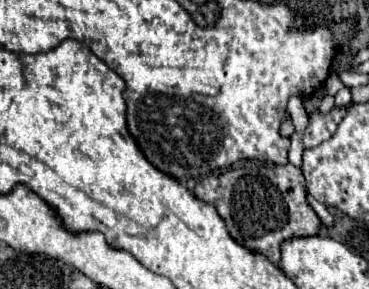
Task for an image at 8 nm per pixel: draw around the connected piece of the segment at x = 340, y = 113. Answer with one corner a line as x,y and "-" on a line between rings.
350,105
334,107
326,115
322,115
318,109
314,113
310,113
310,123
308,123
306,133
304,133
304,149
314,149
322,141
328,141
336,133
336,129
338,129
340,121
344,119
344,115
348,113
348,107

